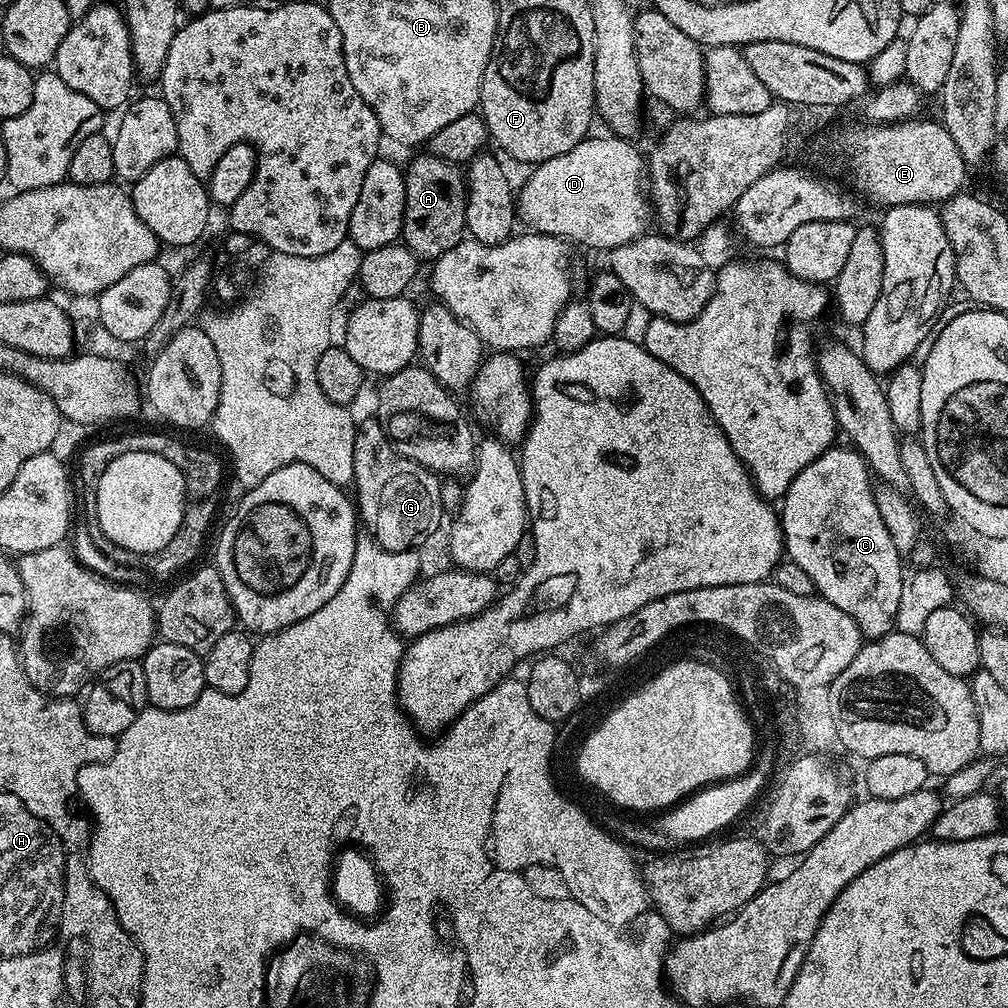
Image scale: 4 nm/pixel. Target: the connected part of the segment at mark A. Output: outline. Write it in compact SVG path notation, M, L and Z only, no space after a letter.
M421 154L409 162L403 169L406 202L404 203L404 231L402 243L409 248L421 261L435 262L446 250L454 250L460 240L465 239L466 202L468 201L468 186L466 172L461 165L451 164L437 156Z

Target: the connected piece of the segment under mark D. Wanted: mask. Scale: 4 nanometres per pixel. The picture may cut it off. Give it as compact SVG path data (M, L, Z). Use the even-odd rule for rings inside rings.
M603 134L589 135L574 150L558 154L546 162L535 165L524 185L519 185L515 193L516 214L525 229L538 232L542 236L559 236L573 245L585 244L588 248L611 250L626 242L636 240L649 231L650 200L646 195L646 160L635 148L631 139Z

